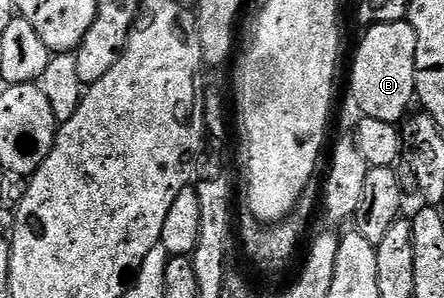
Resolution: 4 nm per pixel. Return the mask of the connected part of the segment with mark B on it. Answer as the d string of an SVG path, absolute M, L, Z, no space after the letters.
M409 20L392 24L376 24L365 27L362 39L358 42L358 51L354 54L354 63L350 66L350 94L358 105L358 114L372 120L384 120L401 123L411 109L414 97L414 77L416 76L416 32Z

